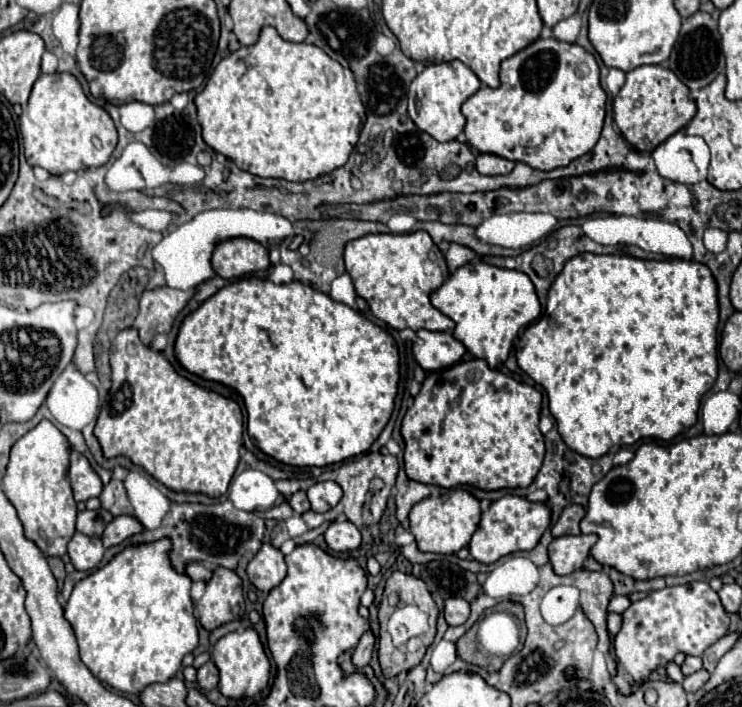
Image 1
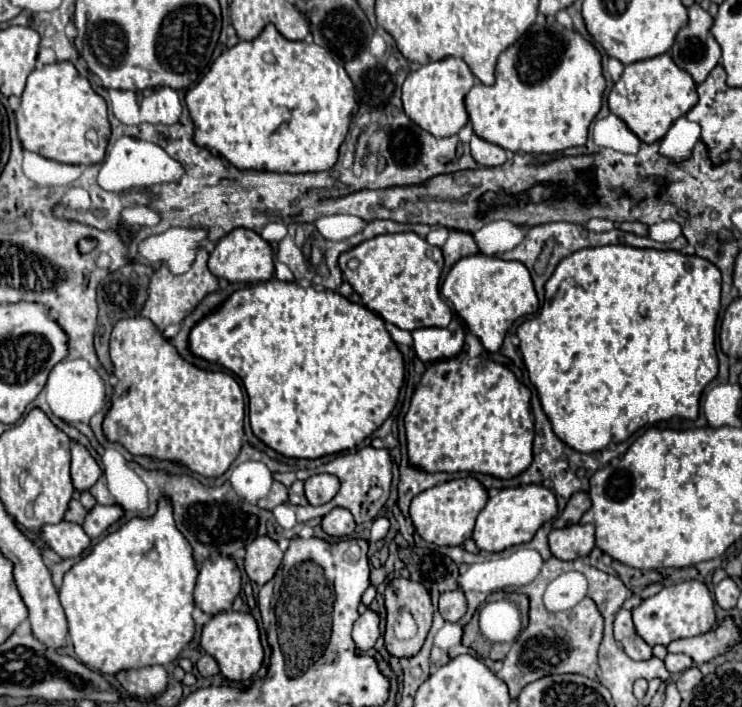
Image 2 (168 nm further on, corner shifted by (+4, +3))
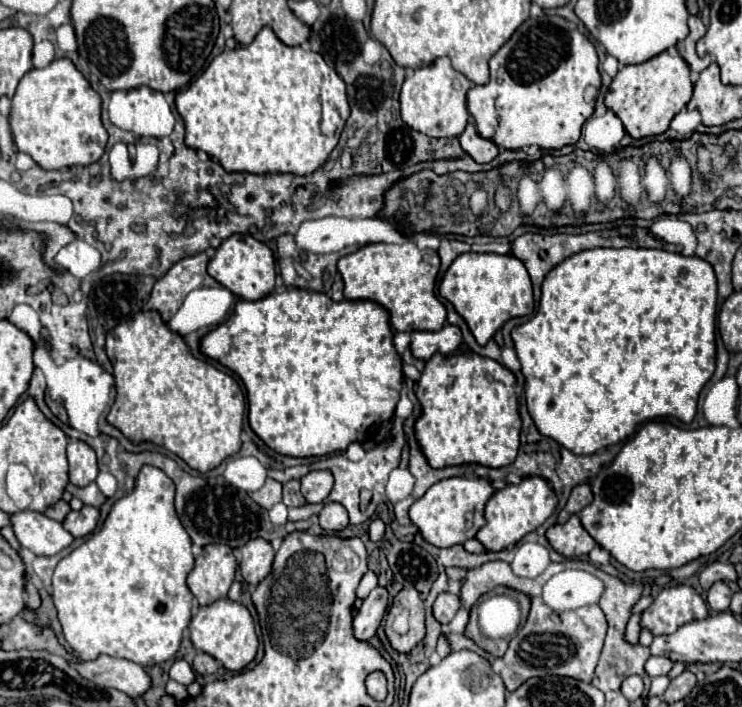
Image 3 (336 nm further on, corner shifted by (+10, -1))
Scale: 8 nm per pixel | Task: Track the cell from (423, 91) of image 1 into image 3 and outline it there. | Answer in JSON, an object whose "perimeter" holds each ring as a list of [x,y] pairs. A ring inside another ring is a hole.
{"perimeter":[[[437,58],[431,66],[415,70],[415,74],[403,82],[399,98],[401,118],[407,126],[431,138],[459,136],[469,120],[467,100],[465,100],[469,88],[471,82],[463,74],[453,70],[449,58]]]}

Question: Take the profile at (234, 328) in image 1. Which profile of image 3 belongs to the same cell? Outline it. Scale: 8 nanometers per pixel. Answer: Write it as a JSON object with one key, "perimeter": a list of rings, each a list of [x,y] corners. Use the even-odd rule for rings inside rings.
{"perimeter":[[[283,288],[277,290],[257,302],[249,300],[239,300],[233,308],[233,314],[227,318],[227,322],[219,324],[215,330],[211,330],[203,340],[201,340],[201,350],[205,356],[217,360],[231,372],[235,372],[245,388],[247,388],[247,398],[249,398],[249,424],[253,432],[275,452],[287,454],[287,456],[299,456],[299,458],[309,458],[309,456],[325,456],[333,452],[343,452],[351,442],[367,442],[377,436],[381,424],[391,420],[399,394],[401,394],[401,358],[393,346],[393,330],[389,324],[389,312],[373,302],[373,300],[341,300],[333,302],[327,294],[323,292],[307,292],[299,288]]]}

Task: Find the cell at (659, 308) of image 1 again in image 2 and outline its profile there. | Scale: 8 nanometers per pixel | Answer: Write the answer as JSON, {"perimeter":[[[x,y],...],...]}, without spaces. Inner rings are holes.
{"perimeter":[[[599,246],[599,248],[583,248],[579,252],[569,254],[559,262],[553,276],[545,284],[545,302],[541,312],[523,322],[517,328],[517,336],[521,340],[519,350],[529,372],[531,382],[539,392],[541,406],[555,428],[555,434],[577,452],[597,452],[607,448],[611,442],[625,442],[631,434],[641,430],[643,426],[651,426],[657,422],[671,420],[675,416],[695,420],[699,414],[699,398],[703,388],[717,376],[717,354],[715,354],[715,324],[719,316],[719,298],[721,298],[722,274],[717,266],[699,256],[685,256],[675,250],[643,250],[631,246]]]}

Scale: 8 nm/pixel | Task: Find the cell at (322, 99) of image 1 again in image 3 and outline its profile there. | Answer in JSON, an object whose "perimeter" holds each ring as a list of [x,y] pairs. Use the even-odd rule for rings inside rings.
{"perimeter":[[[265,26],[257,38],[249,44],[249,46],[237,46],[233,50],[223,50],[219,56],[213,58],[213,62],[207,66],[207,70],[187,88],[179,90],[175,96],[175,108],[181,114],[183,122],[185,122],[185,144],[189,148],[195,150],[203,150],[209,156],[217,158],[219,164],[227,170],[227,172],[251,172],[251,174],[267,174],[267,172],[291,172],[291,174],[299,174],[299,176],[307,176],[309,172],[315,172],[331,154],[331,150],[337,146],[339,142],[339,134],[349,118],[349,102],[347,102],[347,94],[345,94],[345,82],[341,80],[334,68],[331,68],[321,54],[315,54],[311,50],[303,50],[301,46],[285,46],[275,32]]]}

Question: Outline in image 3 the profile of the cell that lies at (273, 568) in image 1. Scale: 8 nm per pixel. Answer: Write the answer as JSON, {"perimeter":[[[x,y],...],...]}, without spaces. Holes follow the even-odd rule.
{"perimeter":[[[253,538],[245,546],[241,546],[239,552],[241,552],[239,570],[243,580],[247,584],[257,586],[271,572],[271,564],[275,556],[273,546],[263,538]]]}

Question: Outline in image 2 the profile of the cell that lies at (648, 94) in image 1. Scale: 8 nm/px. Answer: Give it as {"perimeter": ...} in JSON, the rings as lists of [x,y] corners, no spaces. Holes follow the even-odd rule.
{"perimeter":[[[669,54],[655,56],[649,60],[633,62],[625,66],[619,82],[609,92],[609,108],[619,116],[641,142],[653,144],[659,142],[667,128],[681,116],[685,116],[697,104],[695,82],[687,72],[683,72]]]}

